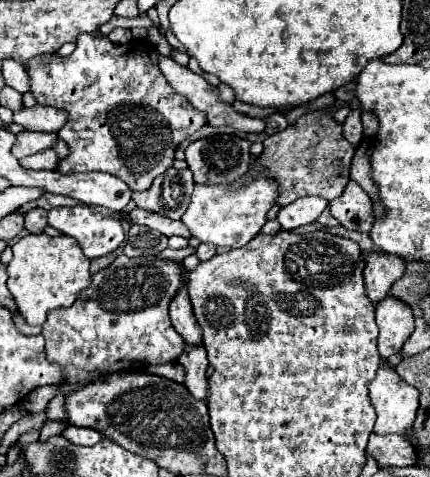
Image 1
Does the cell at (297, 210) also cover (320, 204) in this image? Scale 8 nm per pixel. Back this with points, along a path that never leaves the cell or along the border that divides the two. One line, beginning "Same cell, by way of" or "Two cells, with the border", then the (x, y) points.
Same cell, by way of (308, 213)

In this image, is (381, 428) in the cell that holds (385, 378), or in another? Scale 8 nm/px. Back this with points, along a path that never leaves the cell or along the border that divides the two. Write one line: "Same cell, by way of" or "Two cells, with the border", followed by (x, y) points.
Same cell, by way of (390, 414)

